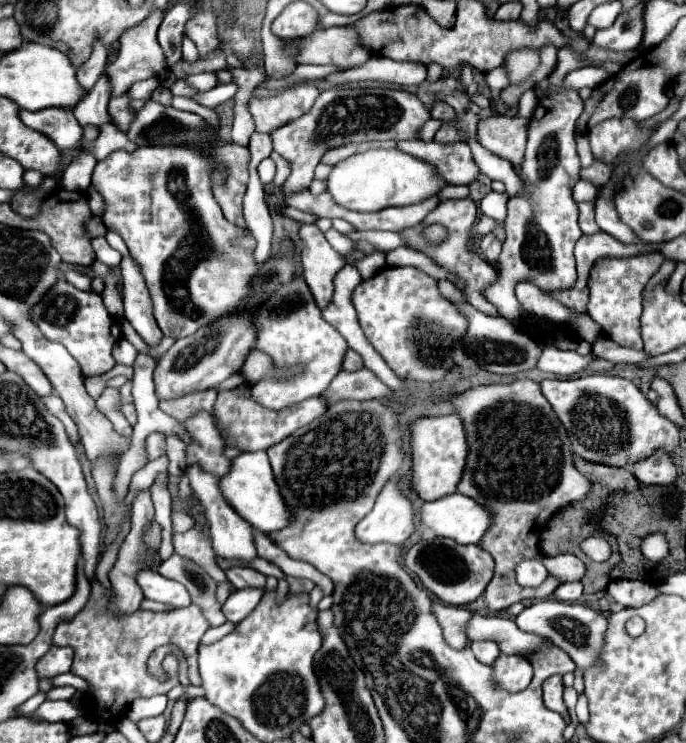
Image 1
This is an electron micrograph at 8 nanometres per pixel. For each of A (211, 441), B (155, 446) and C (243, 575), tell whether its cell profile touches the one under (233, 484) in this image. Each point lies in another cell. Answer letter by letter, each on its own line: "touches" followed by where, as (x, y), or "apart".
A: touches (229, 471)
B: apart
C: apart

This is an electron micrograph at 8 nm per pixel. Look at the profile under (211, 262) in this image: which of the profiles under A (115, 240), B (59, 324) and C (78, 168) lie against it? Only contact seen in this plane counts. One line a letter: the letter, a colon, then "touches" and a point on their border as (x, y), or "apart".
A: touches (120, 237)
B: apart
C: touches (92, 173)

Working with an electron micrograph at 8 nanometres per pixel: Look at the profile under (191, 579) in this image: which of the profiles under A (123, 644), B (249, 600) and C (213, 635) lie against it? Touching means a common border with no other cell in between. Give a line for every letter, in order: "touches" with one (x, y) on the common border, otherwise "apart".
A: touches (202, 613)
B: touches (223, 614)
C: touches (219, 625)

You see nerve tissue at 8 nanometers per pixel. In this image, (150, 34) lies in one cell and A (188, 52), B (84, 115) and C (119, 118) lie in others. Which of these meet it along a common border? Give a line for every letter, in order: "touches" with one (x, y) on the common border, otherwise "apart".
A: apart
B: touches (108, 83)
C: touches (118, 96)

